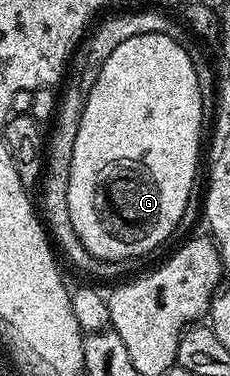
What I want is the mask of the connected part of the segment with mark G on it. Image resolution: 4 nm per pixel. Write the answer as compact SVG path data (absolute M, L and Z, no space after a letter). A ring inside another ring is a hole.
M139 34L138 36L130 36L130 40L118 44L118 48L114 48L114 52L110 52L110 56L106 60L106 64L102 64L101 71L98 72L98 78L94 81L93 87L90 88L88 99L84 105L82 112L82 120L78 124L78 137L74 140L74 156L70 160L70 184L68 185L68 208L70 210L70 224L74 226L74 232L78 236L78 240L85 248L86 252L92 257L96 257L100 261L114 261L117 264L133 259L140 260L143 254L148 254L151 250L156 250L172 233L177 233L180 221L184 214L189 213L190 206L188 201L192 198L192 185L196 182L196 165L200 162L200 125L205 125L206 119L202 116L202 92L198 92L198 76L200 75L194 68L192 63L192 54L190 50L184 47L183 41L171 38L165 34Z

